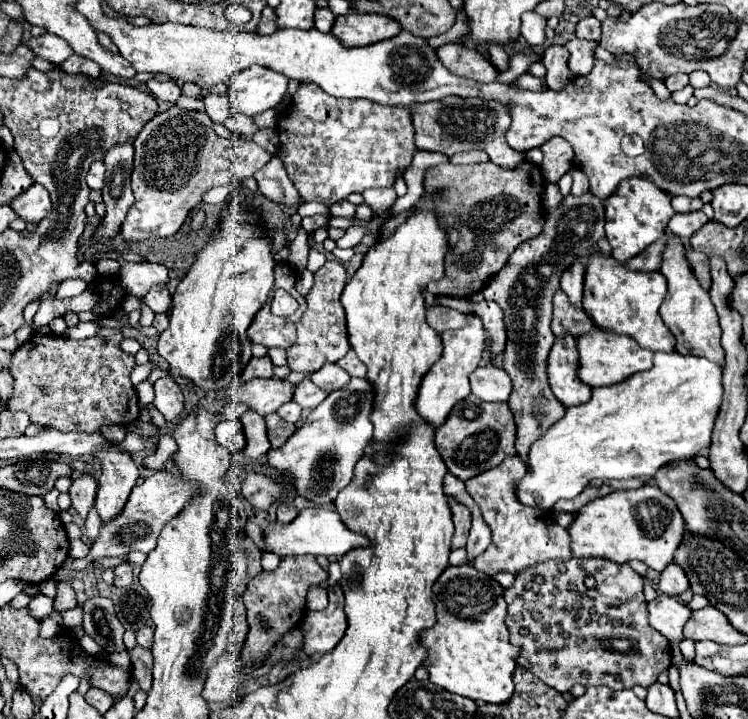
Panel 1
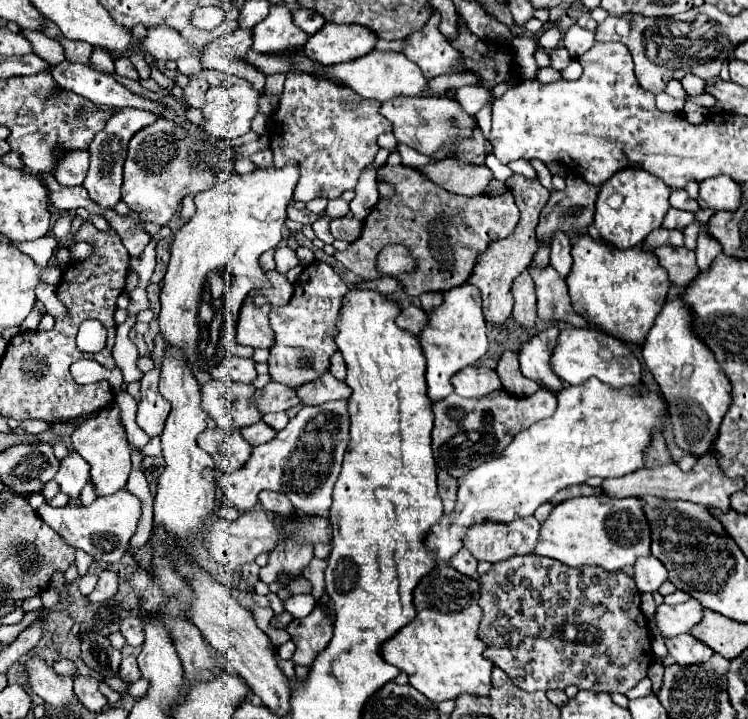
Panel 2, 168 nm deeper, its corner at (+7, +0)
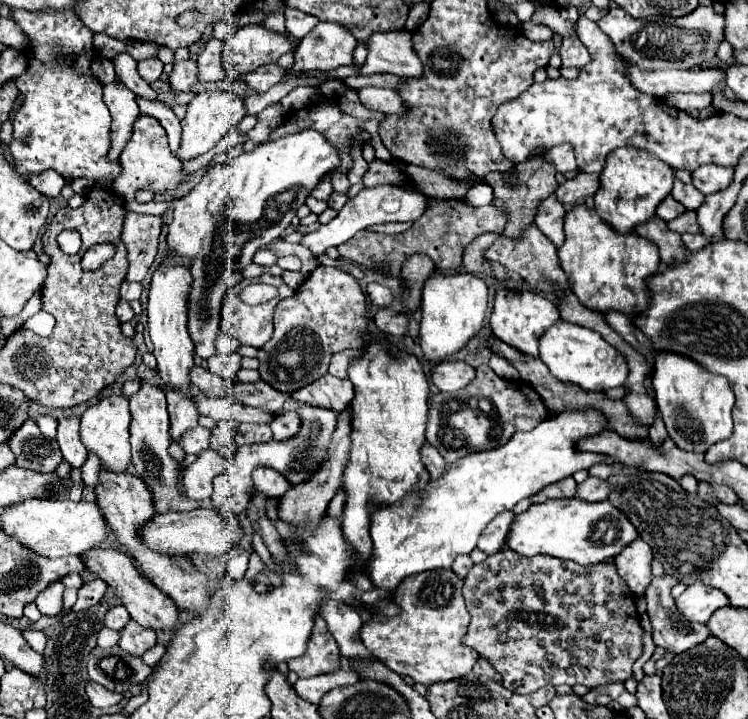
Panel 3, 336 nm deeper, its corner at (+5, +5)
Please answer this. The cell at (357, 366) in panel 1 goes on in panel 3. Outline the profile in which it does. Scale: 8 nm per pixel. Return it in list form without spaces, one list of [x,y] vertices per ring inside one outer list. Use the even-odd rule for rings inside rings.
[[[344,349],[344,351],[336,353],[336,355],[332,357],[332,363],[330,363],[330,373],[336,375],[336,377],[340,377],[340,379],[348,377],[348,375],[346,375],[346,369],[348,369],[350,359],[352,359],[356,353],[358,353],[356,349],[354,349],[354,351],[352,351],[352,349]]]

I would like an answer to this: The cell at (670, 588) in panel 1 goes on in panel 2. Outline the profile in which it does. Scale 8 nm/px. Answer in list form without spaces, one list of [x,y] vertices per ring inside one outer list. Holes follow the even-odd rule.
[[[640,556],[634,564],[632,578],[640,592],[656,592],[666,580],[666,568],[654,556]]]

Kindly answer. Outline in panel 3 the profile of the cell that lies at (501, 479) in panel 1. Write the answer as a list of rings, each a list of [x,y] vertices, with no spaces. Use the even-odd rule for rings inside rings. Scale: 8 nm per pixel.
[[[504,511],[502,515],[498,515],[480,535],[478,539],[478,549],[484,551],[486,555],[494,555],[498,551],[502,551],[506,547],[506,539],[512,531],[512,525],[516,521],[516,513],[514,511]]]

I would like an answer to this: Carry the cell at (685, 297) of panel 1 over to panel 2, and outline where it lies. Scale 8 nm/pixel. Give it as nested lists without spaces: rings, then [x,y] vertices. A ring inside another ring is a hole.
[[[680,296],[664,304],[652,330],[646,336],[642,358],[658,388],[662,390],[662,396],[668,400],[668,418],[674,430],[674,442],[680,450],[702,456],[718,436],[720,422],[732,400],[732,386],[714,354],[708,352],[706,344],[700,342],[692,332],[690,308],[684,306]]]

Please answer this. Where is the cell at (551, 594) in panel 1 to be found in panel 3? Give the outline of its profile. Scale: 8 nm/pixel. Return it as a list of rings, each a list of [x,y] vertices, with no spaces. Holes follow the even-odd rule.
[[[502,549],[490,557],[486,557],[486,561],[474,565],[470,569],[470,573],[464,579],[464,599],[466,599],[466,607],[472,615],[468,633],[464,637],[466,645],[476,649],[480,653],[480,657],[488,659],[496,671],[502,675],[502,683],[506,689],[520,693],[520,695],[528,695],[544,685],[586,685],[588,689],[598,687],[598,685],[608,685],[608,683],[624,683],[626,679],[632,677],[632,665],[640,659],[642,655],[642,627],[640,627],[640,615],[636,611],[636,595],[630,591],[630,587],[626,587],[626,581],[622,581],[622,577],[616,571],[616,565],[610,563],[598,563],[598,567],[582,567],[578,563],[570,563],[570,561],[562,561],[548,555],[535,555],[533,557],[524,557],[518,555],[516,551],[508,551]]]

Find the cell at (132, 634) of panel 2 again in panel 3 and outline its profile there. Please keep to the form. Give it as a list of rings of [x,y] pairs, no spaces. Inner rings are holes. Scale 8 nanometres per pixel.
[[[118,605],[118,607],[112,607],[112,609],[106,613],[104,625],[110,627],[110,629],[114,629],[114,631],[122,631],[122,629],[128,625],[130,619],[132,619],[132,617],[130,617],[130,613],[126,611],[126,607]]]

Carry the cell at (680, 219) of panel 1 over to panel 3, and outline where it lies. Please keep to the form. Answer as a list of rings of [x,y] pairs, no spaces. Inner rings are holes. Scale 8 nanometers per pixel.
[[[670,195],[658,205],[658,217],[664,219],[664,221],[670,221],[670,219],[676,219],[678,215],[682,215],[686,211],[686,207],[682,207],[682,203],[674,201]]]

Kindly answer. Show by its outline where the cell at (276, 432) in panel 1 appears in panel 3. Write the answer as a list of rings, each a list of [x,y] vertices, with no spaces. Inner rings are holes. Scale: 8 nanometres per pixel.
[[[240,423],[236,433],[236,445],[266,443],[272,439],[272,431],[266,423]]]

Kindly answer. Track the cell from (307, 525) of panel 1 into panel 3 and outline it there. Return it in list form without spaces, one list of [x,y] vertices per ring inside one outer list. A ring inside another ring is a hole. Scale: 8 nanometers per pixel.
[[[196,509],[190,513],[170,511],[156,515],[144,527],[142,537],[144,543],[148,543],[148,547],[156,549],[158,553],[204,553],[210,557],[222,557],[232,553],[234,547],[240,547],[240,541],[244,539],[244,527],[242,523],[232,523],[224,515],[218,515],[216,509]]]

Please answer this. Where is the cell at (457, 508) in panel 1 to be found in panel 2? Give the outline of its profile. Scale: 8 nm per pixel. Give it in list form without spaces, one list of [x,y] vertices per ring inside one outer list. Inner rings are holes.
[[[438,470],[438,494],[444,502],[444,512],[450,514],[456,504],[456,478],[444,470]]]

